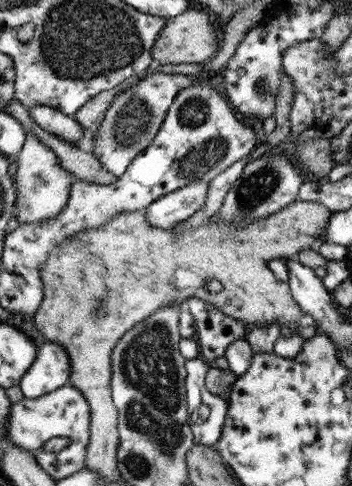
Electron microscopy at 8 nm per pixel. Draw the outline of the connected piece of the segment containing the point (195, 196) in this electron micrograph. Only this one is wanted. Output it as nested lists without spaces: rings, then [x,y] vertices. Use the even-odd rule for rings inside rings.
[[[192,181],[191,184],[151,202],[145,208],[145,218],[152,227],[158,229],[168,229],[181,224],[201,209],[207,199],[207,193],[209,183]]]

